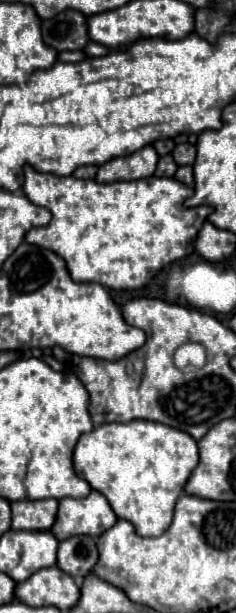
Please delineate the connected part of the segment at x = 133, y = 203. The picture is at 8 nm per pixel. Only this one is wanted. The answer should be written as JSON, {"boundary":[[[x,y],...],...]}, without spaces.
{"boundary":[[[30,166],[24,170],[24,194],[36,204],[52,212],[52,220],[44,228],[32,228],[26,234],[28,244],[52,250],[68,264],[74,282],[98,282],[112,290],[138,290],[144,288],[164,266],[192,254],[192,226],[194,240],[212,210],[184,208],[184,200],[192,196],[192,188],[174,178],[144,178],[136,182],[96,184],[94,180],[78,180],[74,176],[42,174]]]}

